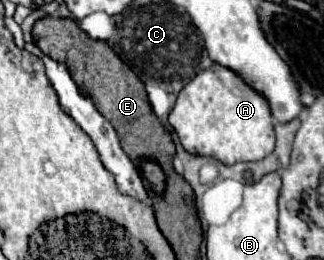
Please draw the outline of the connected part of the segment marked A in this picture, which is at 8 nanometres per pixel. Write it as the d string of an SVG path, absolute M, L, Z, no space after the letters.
M214 64L210 70L204 70L196 74L178 94L178 100L170 112L168 122L176 130L182 146L190 150L192 154L204 154L204 156L214 156L224 164L236 164L236 162L252 162L252 160L262 160L274 150L274 126L272 126L272 114L270 114L270 104L268 100L248 86L244 78L220 64Z

